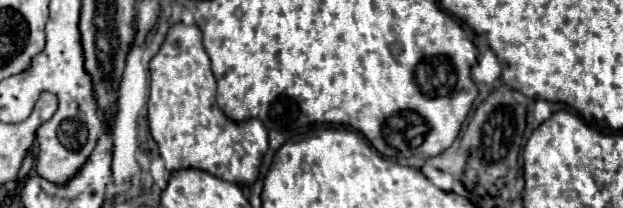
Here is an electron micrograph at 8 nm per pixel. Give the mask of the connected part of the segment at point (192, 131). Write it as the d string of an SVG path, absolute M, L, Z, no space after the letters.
M176 24L170 28L160 52L150 62L150 90L148 100L148 124L152 138L158 144L160 156L168 172L196 168L216 178L238 186L252 186L260 174L260 164L268 152L268 132L260 120L232 122L216 106L216 80L210 70L210 58L202 46L202 32L196 26Z

